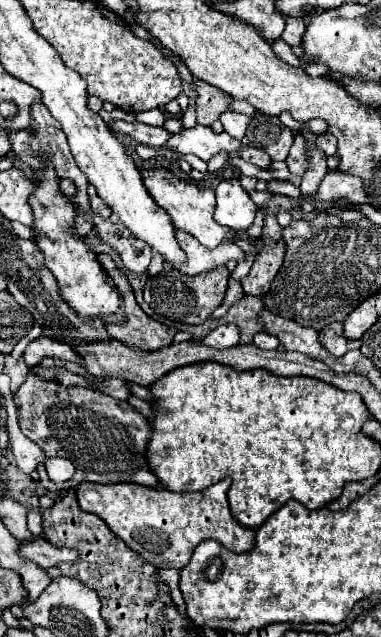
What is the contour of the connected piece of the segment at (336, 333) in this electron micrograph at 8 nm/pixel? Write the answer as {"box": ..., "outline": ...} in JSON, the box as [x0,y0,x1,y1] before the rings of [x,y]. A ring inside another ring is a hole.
{"box":[320,322,358,356],"outline":[[[334,322],[334,324],[328,324],[322,332],[320,332],[320,342],[326,350],[330,350],[334,356],[344,356],[350,348],[354,348],[358,342],[352,342],[348,340],[344,334],[342,334],[342,324],[340,322]]]}

